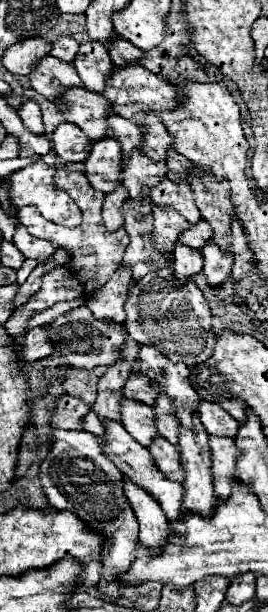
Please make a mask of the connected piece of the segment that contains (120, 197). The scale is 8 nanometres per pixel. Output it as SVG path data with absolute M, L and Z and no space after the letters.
M118 184L110 194L104 194L104 206L102 206L102 218L108 228L120 228L124 224L120 214L120 204L126 202L130 196L122 184Z

